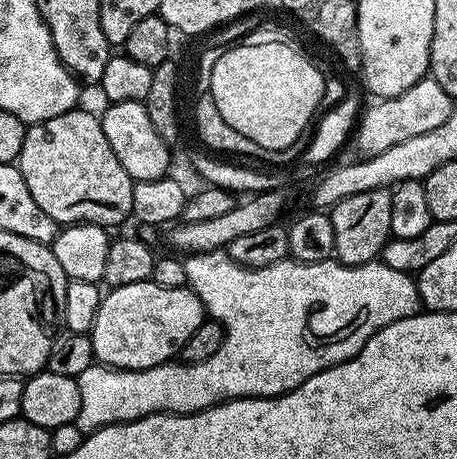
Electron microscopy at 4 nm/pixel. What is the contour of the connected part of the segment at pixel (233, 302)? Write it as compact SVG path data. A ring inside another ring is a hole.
M221 251L218 253L191 254L184 261L184 266L190 275L190 288L196 292L198 299L204 304L205 314L211 320L219 321L224 326L225 335L222 347L210 359L203 361L201 365L165 363L158 367L150 367L149 369L112 369L109 365L94 363L90 367L86 367L86 371L82 371L82 375L76 378L78 391L82 391L82 407L78 407L78 419L75 421L79 429L83 431L101 429L107 425L117 425L118 423L126 423L134 419L149 417L155 413L197 413L203 409L208 409L211 405L219 405L222 401L234 401L238 397L281 397L283 393L288 393L292 389L297 389L302 383L306 383L306 379L310 379L314 375L318 375L322 371L326 371L330 367L334 367L338 363L348 361L354 355L358 355L358 351L362 351L364 344L375 335L378 329L386 327L398 319L412 317L416 313L421 312L422 309L420 292L416 286L413 274L394 271L394 267L386 267L383 261L379 259L368 261L364 265L341 265L335 259L319 261L318 263L285 259L274 263L270 267L246 269L243 265L234 263L228 257L227 252Z

